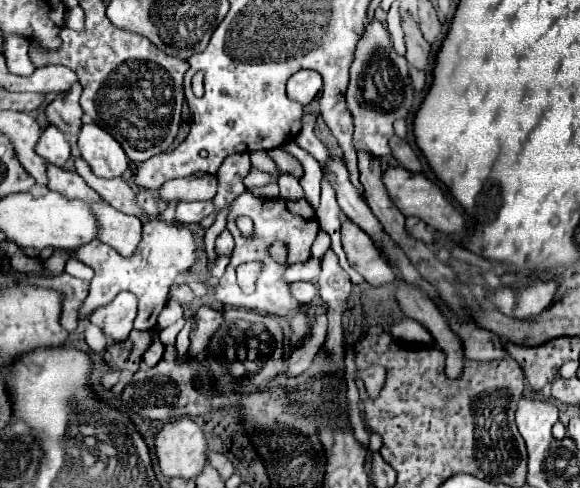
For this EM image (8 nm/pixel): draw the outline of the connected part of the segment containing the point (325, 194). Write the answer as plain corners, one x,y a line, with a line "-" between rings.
323,179
321,183
321,203
317,207
317,219
319,219
319,225
323,231
329,233
331,237
331,249
335,251
335,255
339,257
339,265
349,273
349,277
353,284
363,284
365,280
357,272
351,269
351,265
347,263
347,257
345,257
345,251
341,247
341,239
339,239
339,231
341,231
341,219
339,219
339,205
337,205
337,199
335,199
335,193
333,193
333,187

